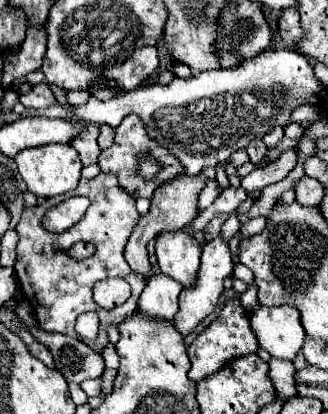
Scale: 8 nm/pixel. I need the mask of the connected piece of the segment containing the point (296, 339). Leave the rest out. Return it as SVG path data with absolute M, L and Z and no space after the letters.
M259 306L259 310L251 314L251 328L259 346L281 360L295 360L305 340L305 330L295 306Z

